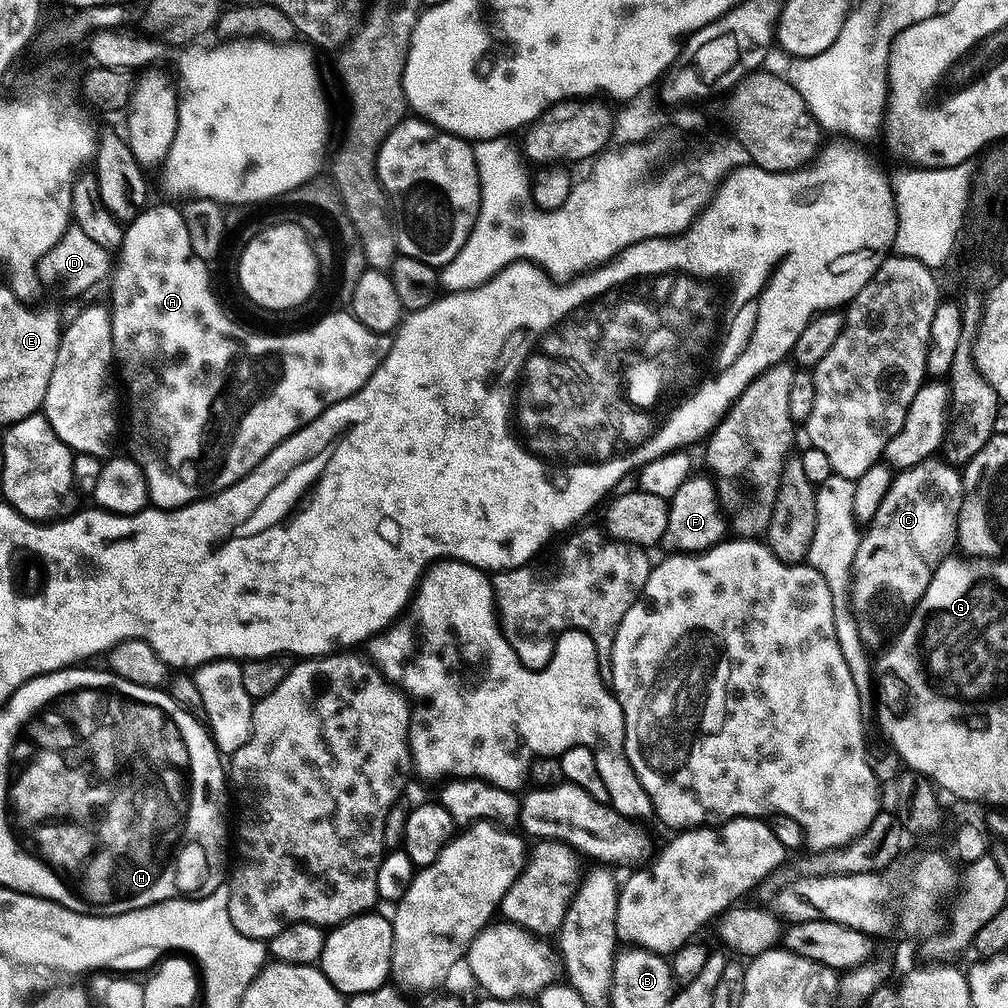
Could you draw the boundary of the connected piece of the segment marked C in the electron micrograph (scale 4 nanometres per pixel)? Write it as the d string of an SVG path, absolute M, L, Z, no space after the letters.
M940 458L926 459L918 466L905 468L893 475L892 484L886 490L878 512L863 529L850 573L850 607L865 645L880 644L884 640L884 632L892 634L897 631L901 621L922 598L926 586L930 586L930 578L936 573L937 566L948 559L957 547L956 527L963 497L961 473Z

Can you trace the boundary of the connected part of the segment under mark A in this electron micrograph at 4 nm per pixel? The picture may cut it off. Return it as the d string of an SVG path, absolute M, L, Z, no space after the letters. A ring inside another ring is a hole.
M153 203L151 206L145 207L143 212L134 217L133 220L127 221L126 227L124 229L124 237L122 238L122 242L120 243L118 249L118 255L114 260L114 267L110 273L110 285L112 284L112 304L110 303L110 311L112 313L112 340L113 340L113 357L115 367L118 369L120 367L120 374L118 370L118 376L122 382L122 388L125 393L129 392L131 388L134 388L134 394L136 394L136 398L140 400L140 406L142 406L142 398L152 398L152 400L156 400L156 402L152 402L150 406L146 406L148 410L146 412L152 412L154 410L154 414L148 414L148 418L146 418L146 424L152 424L150 426L150 430L146 430L146 434L142 434L142 430L134 436L134 447L130 449L130 455L133 460L137 460L140 464L140 468L144 471L144 477L146 478L146 486L148 487L148 499L151 501L153 505L157 508L180 508L184 504L193 504L196 500L202 500L205 496L215 496L217 492L221 492L222 490L226 490L230 486L234 486L237 484L240 479L243 478L246 474L250 474L250 470L254 470L268 455L270 454L270 450L274 450L283 440L286 438L290 438L290 434L294 434L300 428L304 428L310 422L314 422L314 418L318 418L318 414L322 414L325 408L328 405L333 404L334 402L338 402L342 398L346 398L350 394L354 394L365 382L371 378L374 374L374 370L378 370L380 368L380 364L386 358L386 354L390 350L390 346L392 345L392 336L382 333L375 332L374 330L370 330L366 326L362 326L362 322L358 322L356 317L352 315L351 311L344 310L344 312L332 312L329 316L324 316L320 321L317 322L313 328L308 328L305 332L292 332L289 336L263 336L260 332L251 332L248 328L243 328L240 324L235 324L234 321L231 320L230 317L224 313L224 308L222 305L216 301L216 296L212 293L212 280L208 277L208 268L209 265L202 258L198 258L194 254L194 250L190 250L190 234L186 234L186 222L182 218L182 214L180 213L180 208L174 206L171 208L168 204L156 204ZM158 390L164 390L164 400L162 400L162 404L160 404L160 398L156 396L156 392Z

